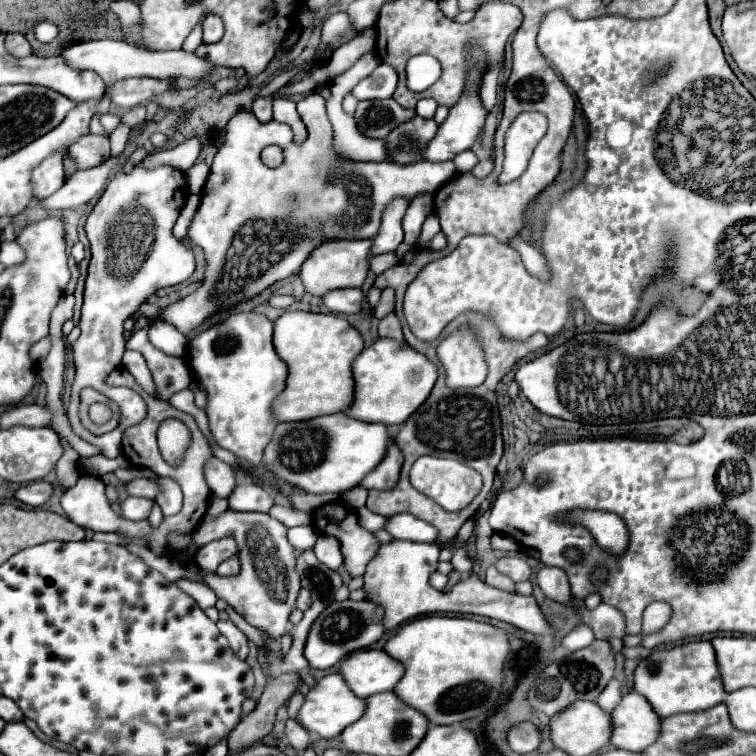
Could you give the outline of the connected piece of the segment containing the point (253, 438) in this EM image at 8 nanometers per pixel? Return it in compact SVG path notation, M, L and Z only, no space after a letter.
M233 312L223 324L217 324L189 342L187 362L193 368L197 380L207 388L207 416L211 432L219 446L231 450L249 464L259 464L265 446L271 442L275 426L279 424L271 412L271 404L277 394L283 392L287 380L287 364L277 356L273 346L273 322L257 312Z

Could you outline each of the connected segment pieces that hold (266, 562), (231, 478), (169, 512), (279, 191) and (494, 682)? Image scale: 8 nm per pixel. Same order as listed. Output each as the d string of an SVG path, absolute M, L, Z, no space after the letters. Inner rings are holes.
M225 510L219 516L205 516L193 536L197 544L207 544L225 536L231 536L237 542L241 560L239 574L222 577L206 570L201 570L199 574L207 586L213 588L221 600L233 606L251 626L261 628L273 640L289 634L293 628L289 614L295 608L301 584L299 574L295 572L295 548L287 540L287 528L269 514Z
M217 458L207 462L205 476L207 476L207 484L211 488L211 494L219 496L219 498L227 498L237 486L237 478L235 478L233 468Z
M157 478L159 484L163 484L163 492L155 498L159 508L163 510L163 516L173 516L181 510L183 506L183 492L181 488L171 480L171 478Z
M309 92L301 102L297 102L297 112L301 114L301 120L309 132L307 140L301 144L293 142L293 132L289 124L281 124L275 120L263 124L247 112L239 112L229 120L225 144L219 148L213 160L211 174L201 192L201 204L187 232L187 238L203 248L207 262L205 278L201 282L201 288L197 288L183 300L167 306L157 316L157 320L167 320L169 324L175 324L177 330L187 336L215 312L235 308L241 298L245 302L261 294L271 284L299 272L301 264L319 244L329 240L373 240L379 232L383 208L395 196L405 196L407 200L413 200L423 192L437 192L457 172L453 162L425 160L409 166L397 166L393 162L351 160L335 152L333 148L333 128L327 118L323 96L319 96L317 92ZM269 144L277 144L283 148L283 164L277 168L267 168L259 158L263 146Z
M423 616L407 622L389 638L385 652L405 664L405 676L395 686L395 694L425 712L431 724L457 724L489 710L495 712L509 654L505 630L467 618Z

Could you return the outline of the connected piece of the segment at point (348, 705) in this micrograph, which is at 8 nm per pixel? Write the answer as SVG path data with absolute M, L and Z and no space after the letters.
M333 672L321 678L315 684L315 688L305 696L305 702L297 716L303 728L307 728L309 732L321 734L321 738L325 740L331 740L331 738L337 738L349 724L359 720L365 714L365 708L367 708L367 702L351 692L351 688L347 686L345 678L339 672Z

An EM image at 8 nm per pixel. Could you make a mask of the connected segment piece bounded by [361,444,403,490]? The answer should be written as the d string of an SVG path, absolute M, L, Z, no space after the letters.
M391 444L391 448L387 450L387 456L383 458L383 464L379 464L379 468L375 468L375 472L369 472L367 478L361 482L361 486L365 490L395 488L395 482L399 482L401 466L403 466L403 454L395 444Z

